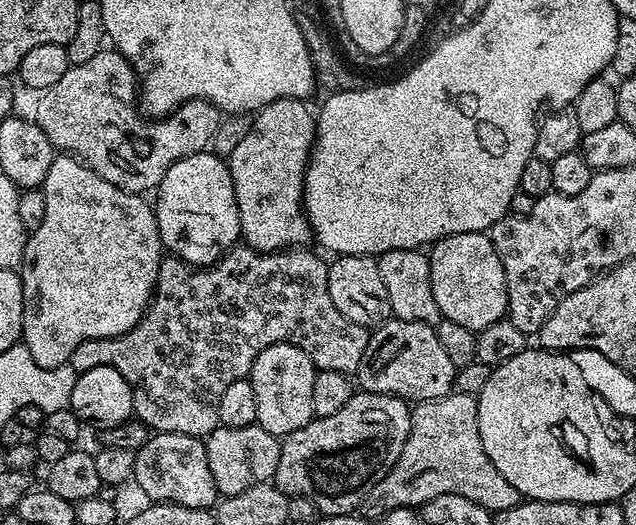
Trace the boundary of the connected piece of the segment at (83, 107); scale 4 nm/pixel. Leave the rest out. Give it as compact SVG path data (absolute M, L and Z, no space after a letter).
M115 49L99 51L94 57L90 57L90 61L69 66L66 77L62 77L58 85L43 91L37 98L40 100L36 103L34 122L40 126L42 133L46 133L46 137L57 152L79 159L94 173L98 173L98 177L110 181L110 185L118 189L133 193L148 193L148 190L151 192L159 188L162 177L166 177L166 169L170 169L170 165L182 161L182 157L190 157L199 151L209 150L214 133L220 124L222 112L210 101L191 99L172 114L163 116L159 121L153 121L141 114L134 102L134 88L137 83L135 71L119 51Z

